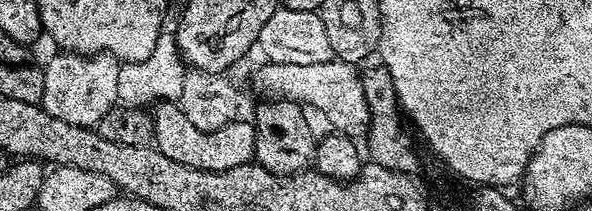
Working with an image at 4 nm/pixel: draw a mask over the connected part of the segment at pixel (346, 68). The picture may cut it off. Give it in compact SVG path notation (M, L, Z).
M266 61L257 70L253 86L269 100L288 100L301 106L319 108L327 120L331 120L334 131L342 136L364 135L369 129L369 109L363 96L361 74L347 62L324 62L323 64L275 64Z

